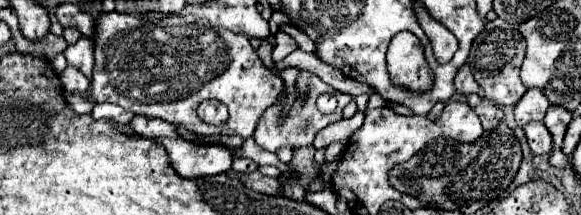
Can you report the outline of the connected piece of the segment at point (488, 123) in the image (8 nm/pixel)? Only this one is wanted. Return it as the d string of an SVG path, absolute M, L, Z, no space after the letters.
M481 99L481 103L477 107L473 107L473 111L481 119L481 125L483 125L485 131L497 127L503 121L503 109L493 105L489 99Z

